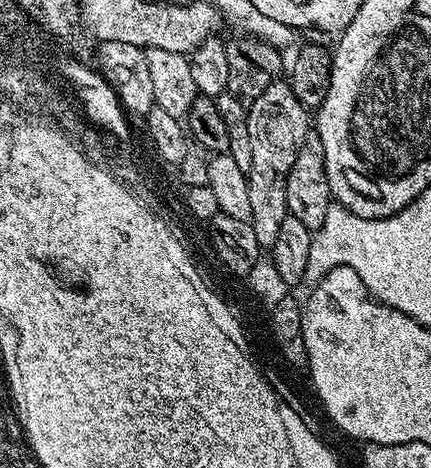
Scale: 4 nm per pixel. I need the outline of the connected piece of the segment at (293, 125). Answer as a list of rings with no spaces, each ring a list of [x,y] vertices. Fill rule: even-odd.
[[[286,84],[282,96],[270,98],[270,95],[262,93],[261,96],[251,99],[248,107],[247,128],[250,131],[252,152],[249,186],[251,192],[256,192],[256,178],[262,182],[270,182],[270,178],[278,178],[278,174],[286,174],[291,170],[297,151],[307,136],[304,133],[304,118],[308,112],[292,92],[286,92]],[[286,115],[290,117],[290,122],[282,120]]]

